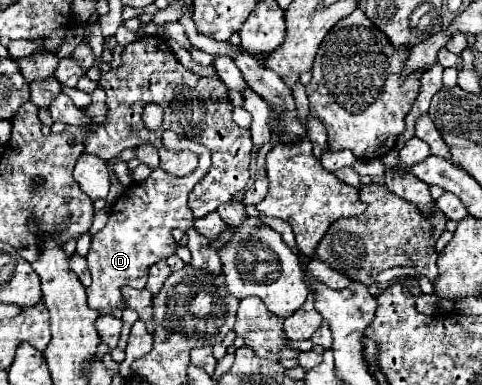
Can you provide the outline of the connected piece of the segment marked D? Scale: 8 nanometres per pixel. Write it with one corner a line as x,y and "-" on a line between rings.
173,132
163,134
163,146
175,152
193,150
199,156
199,166
193,174
183,178
177,178
163,170
153,170
147,180
127,188
111,207
107,226
93,236
91,248
87,252
87,264
93,276
93,282
87,288
87,298
89,306
99,310
101,314
125,306
121,300
123,286
145,288
149,266
153,262
165,260
175,252
175,240
171,236
173,228
193,226
193,212
189,210
187,196
193,190
193,186
209,172
211,154
201,144
185,140

